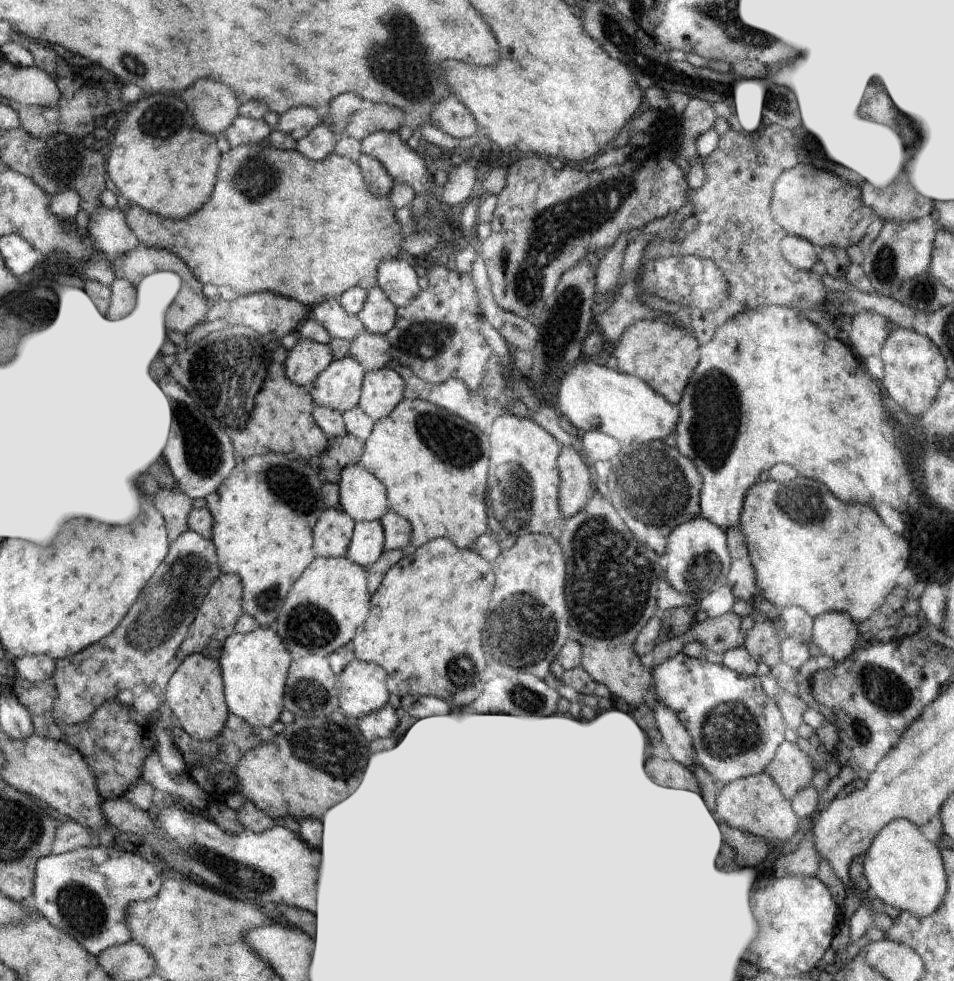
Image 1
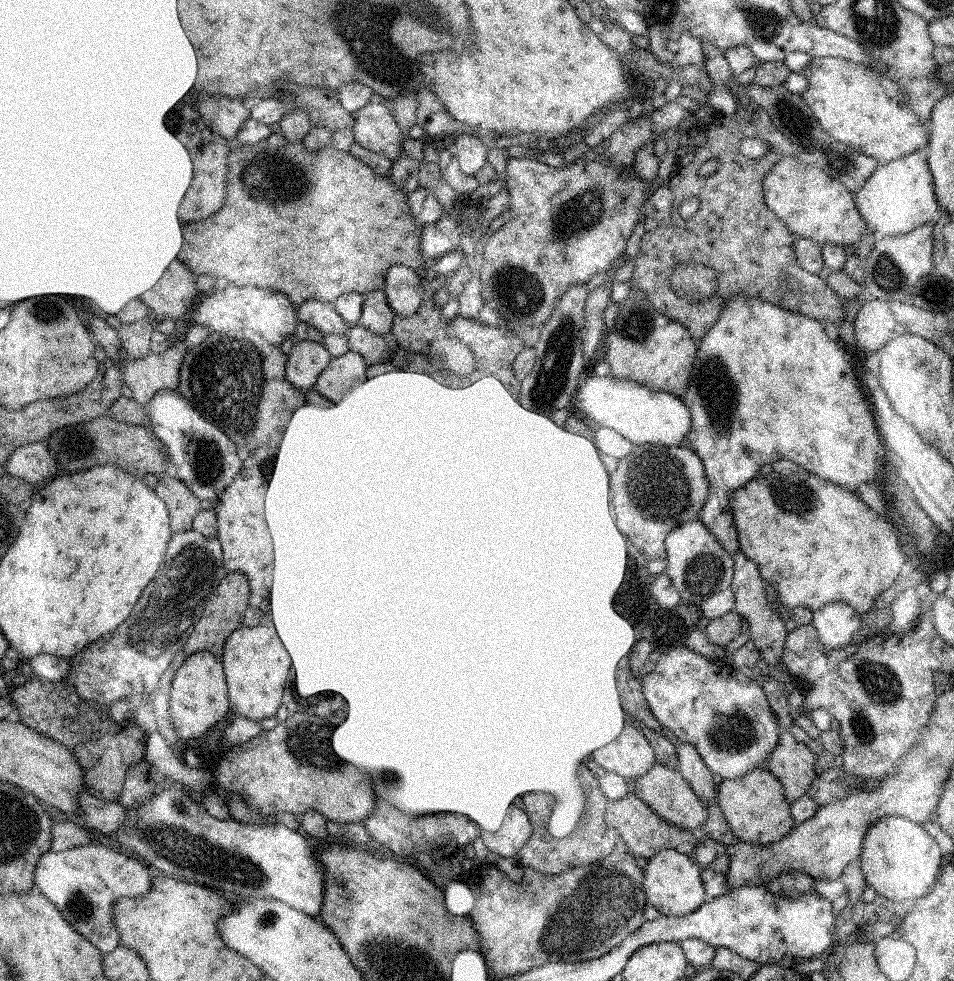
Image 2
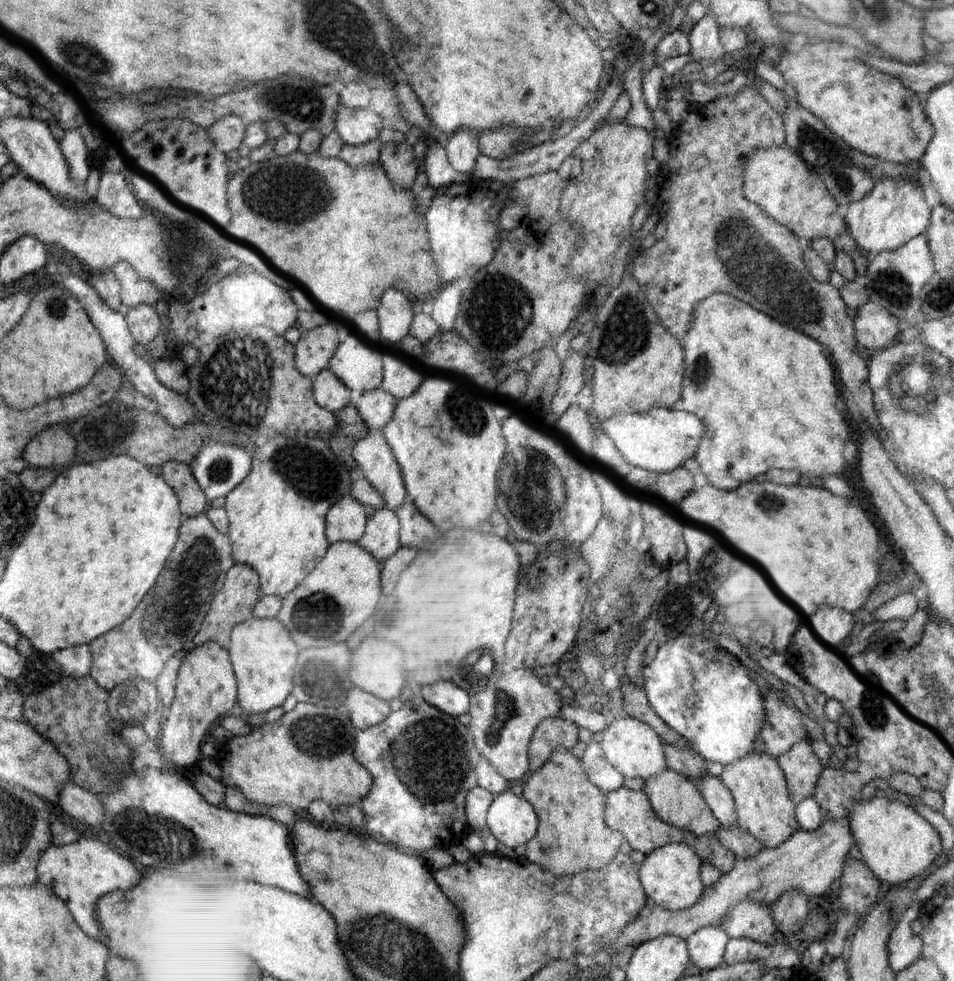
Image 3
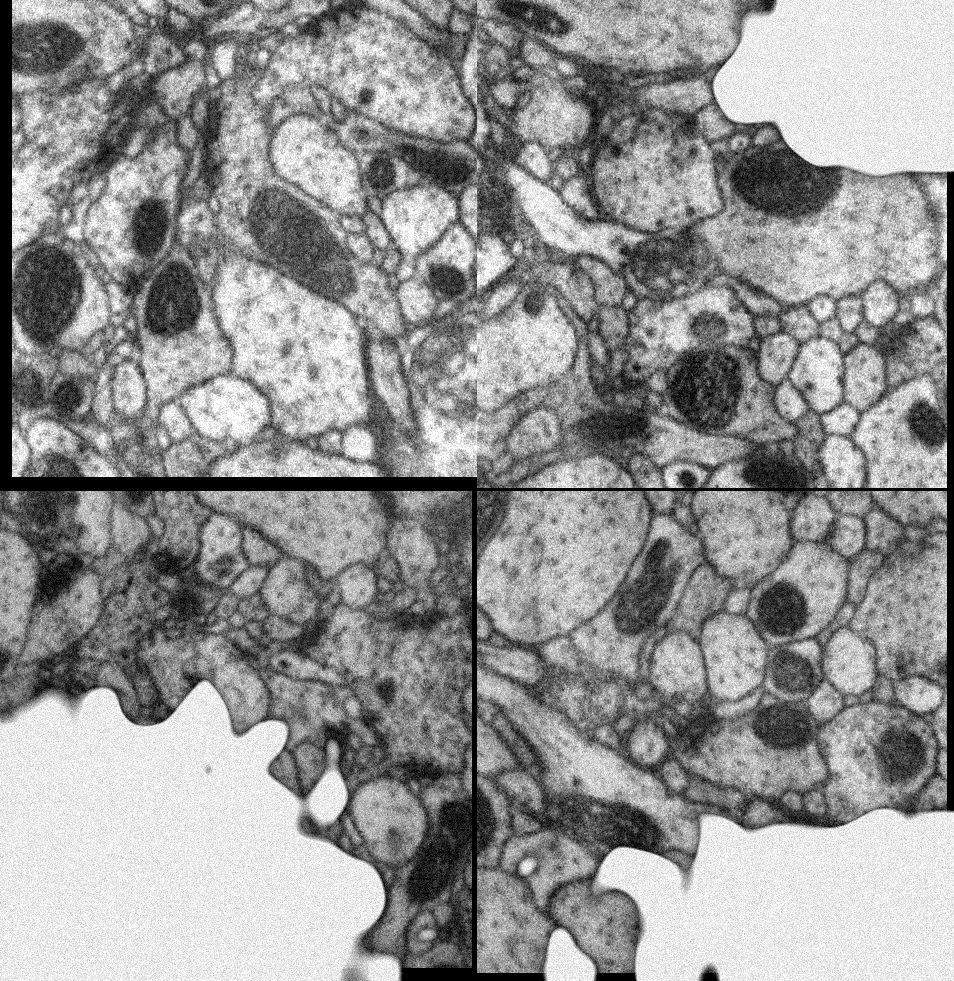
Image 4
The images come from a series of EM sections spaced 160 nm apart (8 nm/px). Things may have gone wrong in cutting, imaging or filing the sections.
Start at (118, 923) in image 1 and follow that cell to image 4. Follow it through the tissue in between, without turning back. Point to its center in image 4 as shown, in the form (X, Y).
(548, 859)

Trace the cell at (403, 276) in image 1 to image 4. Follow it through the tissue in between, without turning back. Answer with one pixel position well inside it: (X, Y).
(880, 304)

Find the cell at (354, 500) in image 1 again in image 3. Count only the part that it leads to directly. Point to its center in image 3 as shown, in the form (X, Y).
(373, 453)

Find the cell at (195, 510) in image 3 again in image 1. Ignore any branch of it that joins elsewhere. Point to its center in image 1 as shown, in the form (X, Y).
(176, 506)

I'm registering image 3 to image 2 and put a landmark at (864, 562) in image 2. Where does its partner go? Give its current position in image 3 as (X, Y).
(856, 572)

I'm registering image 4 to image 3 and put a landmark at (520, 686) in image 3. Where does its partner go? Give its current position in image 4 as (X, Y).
(32, 679)

